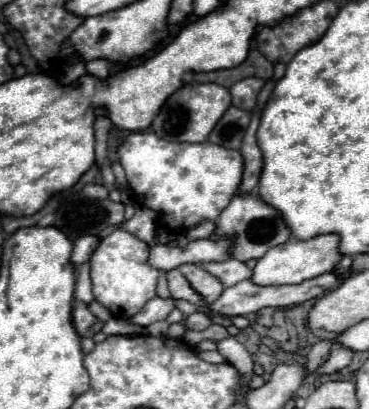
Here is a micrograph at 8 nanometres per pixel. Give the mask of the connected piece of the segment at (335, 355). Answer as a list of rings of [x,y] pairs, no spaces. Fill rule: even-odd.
[[[333,347],[327,363],[323,363],[323,367],[319,367],[319,373],[341,371],[343,367],[347,367],[351,363],[351,357],[353,357],[353,351],[343,351],[343,347]]]

